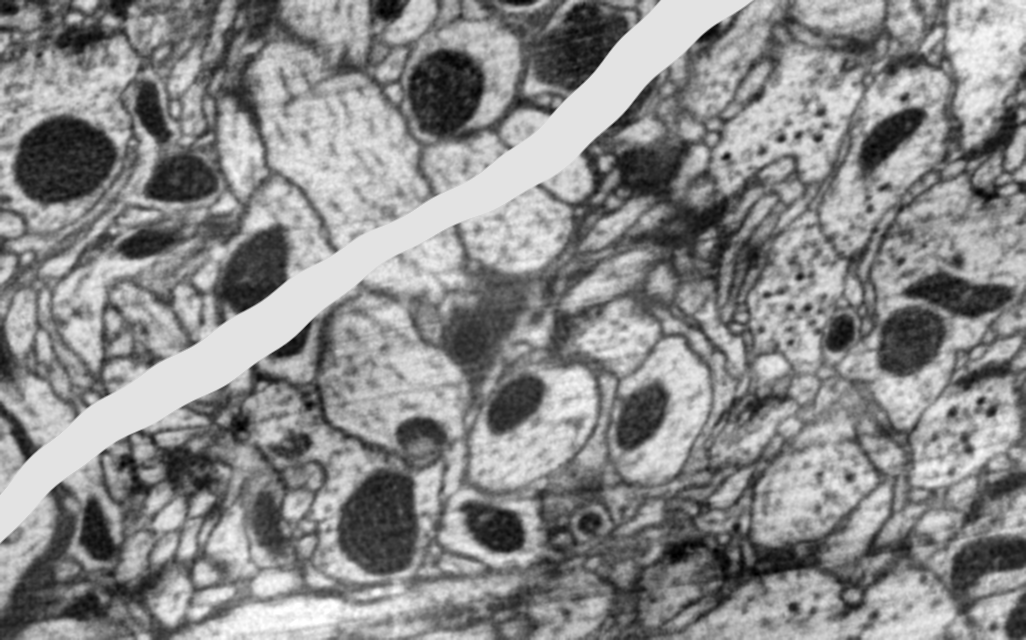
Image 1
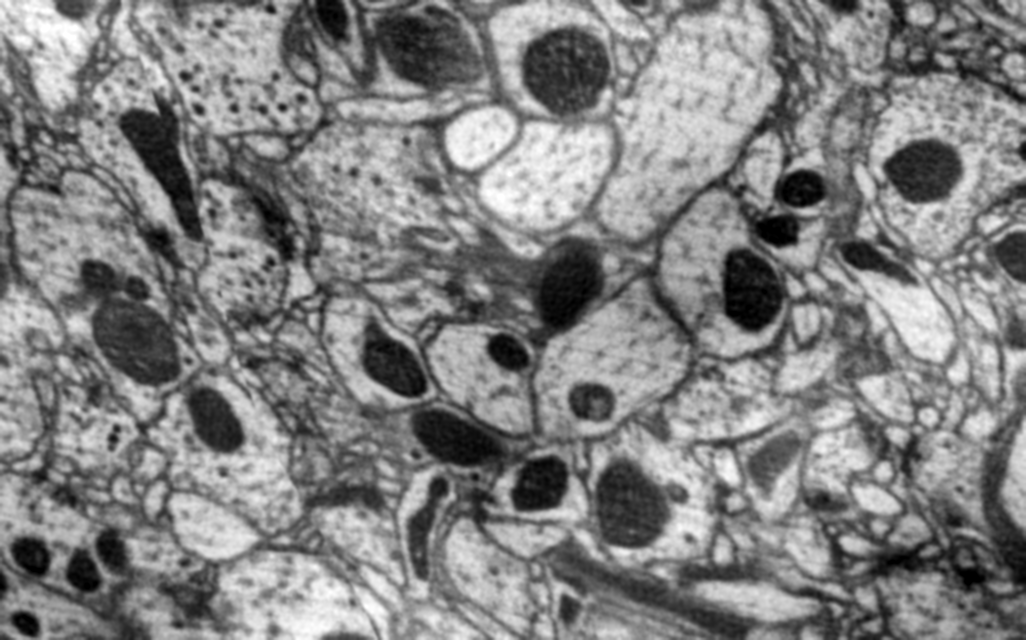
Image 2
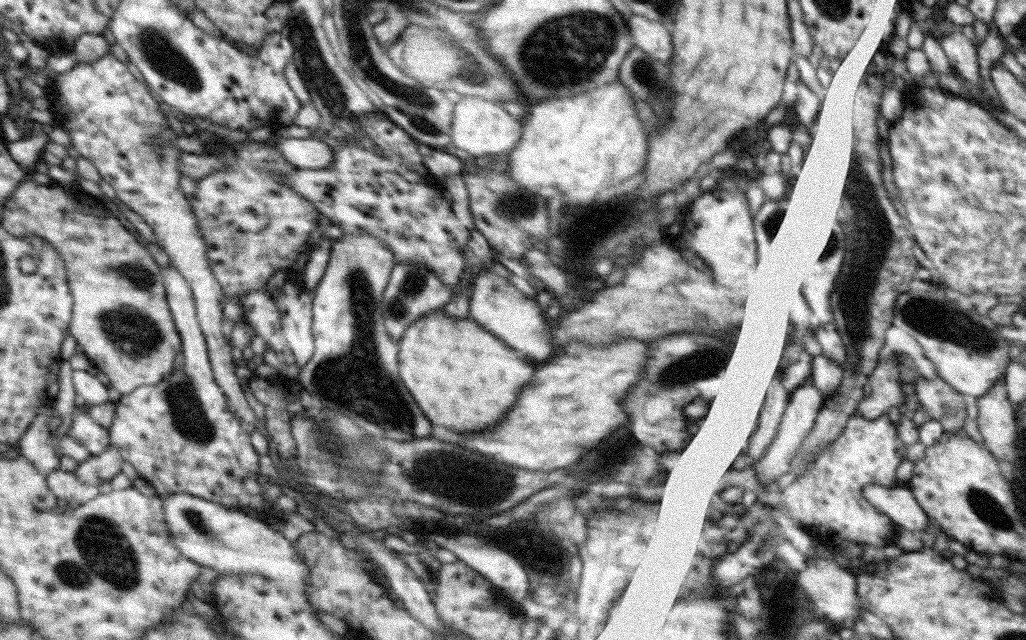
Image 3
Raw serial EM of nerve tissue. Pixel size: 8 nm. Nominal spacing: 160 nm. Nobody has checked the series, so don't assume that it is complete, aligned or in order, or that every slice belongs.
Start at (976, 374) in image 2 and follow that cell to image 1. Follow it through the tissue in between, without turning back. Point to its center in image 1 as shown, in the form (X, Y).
(19, 331)

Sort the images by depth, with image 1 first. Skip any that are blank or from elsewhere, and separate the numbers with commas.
1, 2, 3

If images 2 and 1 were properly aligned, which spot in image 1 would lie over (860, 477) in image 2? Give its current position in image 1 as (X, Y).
(177, 500)

